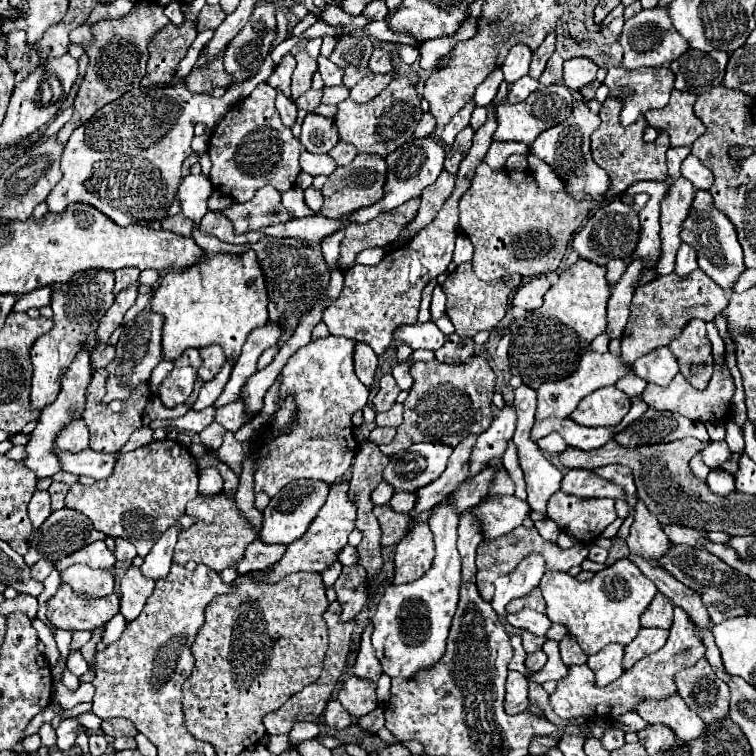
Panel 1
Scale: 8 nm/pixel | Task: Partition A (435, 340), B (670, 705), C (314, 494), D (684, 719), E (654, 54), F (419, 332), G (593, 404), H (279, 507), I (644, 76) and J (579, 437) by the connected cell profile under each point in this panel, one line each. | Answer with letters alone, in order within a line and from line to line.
A F
B D
C H
E
G
I
J

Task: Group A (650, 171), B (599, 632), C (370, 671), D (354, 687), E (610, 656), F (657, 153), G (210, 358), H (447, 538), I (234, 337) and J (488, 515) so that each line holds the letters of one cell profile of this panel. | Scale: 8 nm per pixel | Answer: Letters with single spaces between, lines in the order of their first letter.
A F
B
C
D
E
G
H
I
J

